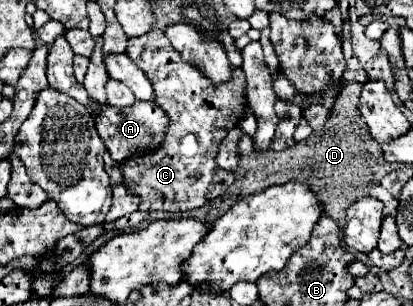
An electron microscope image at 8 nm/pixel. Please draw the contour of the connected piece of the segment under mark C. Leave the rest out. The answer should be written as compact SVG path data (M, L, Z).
M152 29L142 37L130 39L126 53L148 75L148 79L152 81L154 93L156 93L156 105L160 105L166 111L166 115L170 117L166 141L160 149L156 149L154 153L136 155L132 161L120 165L126 187L142 199L140 211L190 211L190 209L206 205L210 199L224 195L226 189L234 181L234 173L222 171L216 165L216 153L218 153L220 141L226 137L226 133L232 127L238 125L238 121L242 119L242 115L246 111L246 99L244 99L246 79L244 79L242 69L234 69L232 81L216 87L196 67L192 67L180 59L180 53L170 45L168 37L164 35L164 29Z

